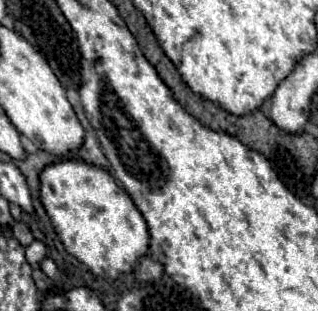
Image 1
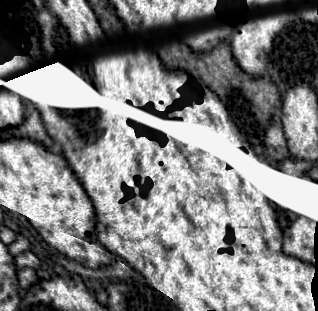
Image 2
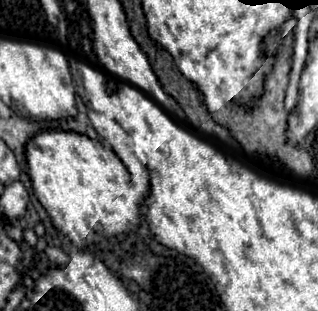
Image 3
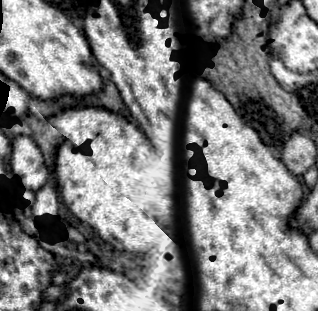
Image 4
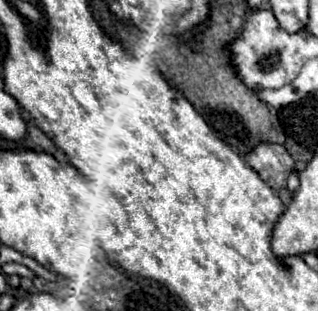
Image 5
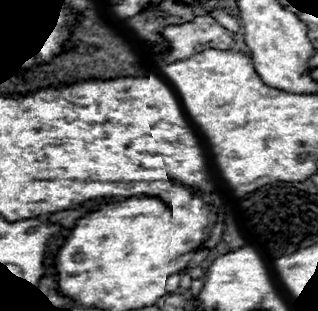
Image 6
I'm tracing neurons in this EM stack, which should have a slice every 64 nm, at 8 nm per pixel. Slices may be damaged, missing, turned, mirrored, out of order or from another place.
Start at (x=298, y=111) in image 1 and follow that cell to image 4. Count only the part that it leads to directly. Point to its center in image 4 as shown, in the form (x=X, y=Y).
(x=304, y=47)

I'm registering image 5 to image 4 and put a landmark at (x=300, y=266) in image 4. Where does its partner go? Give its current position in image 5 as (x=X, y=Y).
(x=302, y=281)

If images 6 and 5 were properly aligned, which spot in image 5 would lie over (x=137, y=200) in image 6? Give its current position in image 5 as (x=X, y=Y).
(x=74, y=174)

